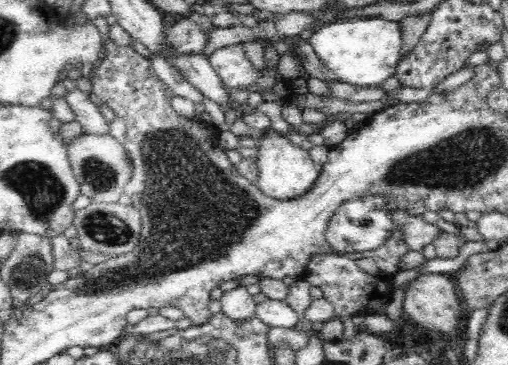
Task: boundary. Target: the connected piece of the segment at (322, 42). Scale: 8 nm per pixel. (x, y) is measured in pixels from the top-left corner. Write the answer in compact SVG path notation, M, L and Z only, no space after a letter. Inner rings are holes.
M353 17L330 20L314 28L310 44L341 82L359 87L378 86L393 76L401 57L402 33L398 23L381 17Z

